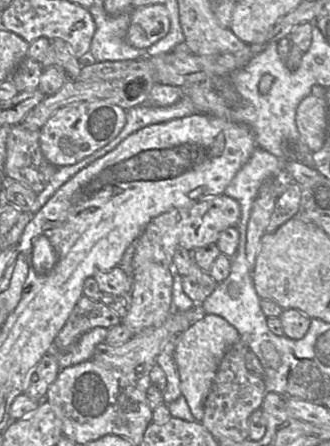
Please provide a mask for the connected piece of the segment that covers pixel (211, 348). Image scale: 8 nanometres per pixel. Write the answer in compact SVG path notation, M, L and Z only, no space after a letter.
M205 315L178 338L173 359L180 377L180 390L194 418L200 422L204 402L211 389L219 363L229 348L240 340L240 335L227 320L215 315Z

